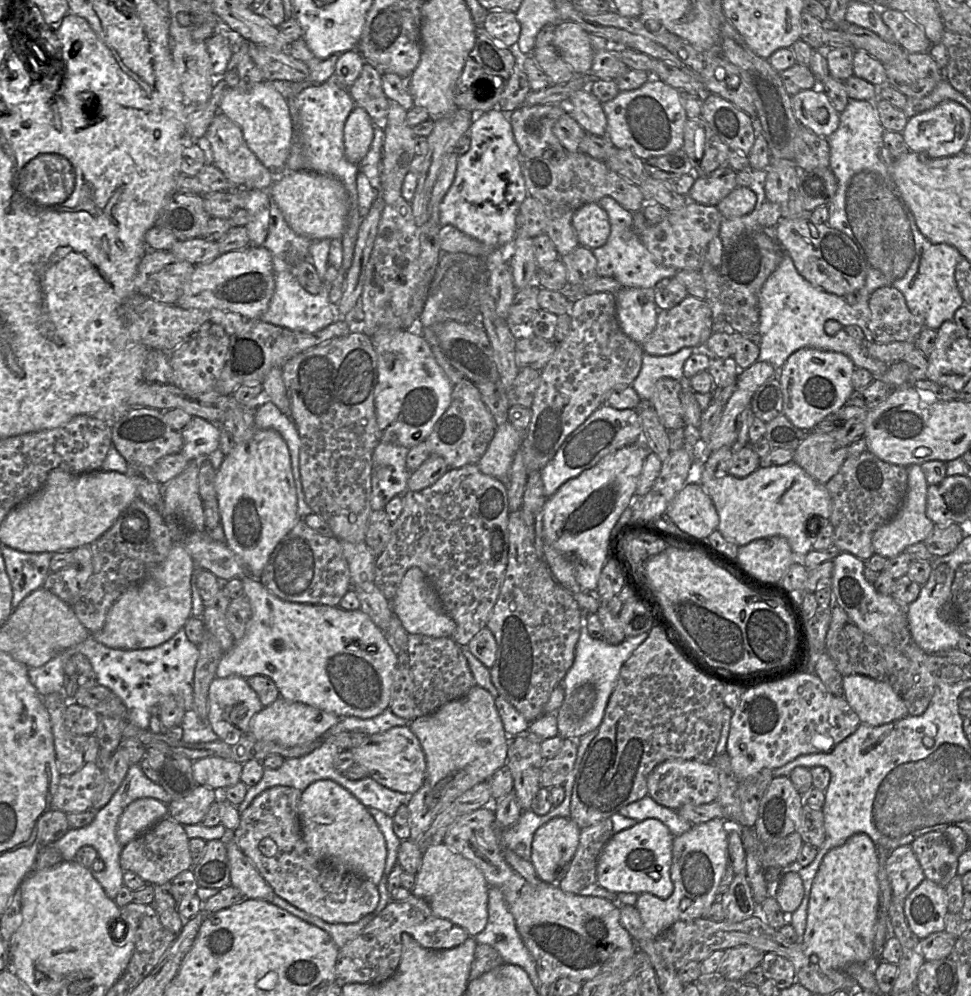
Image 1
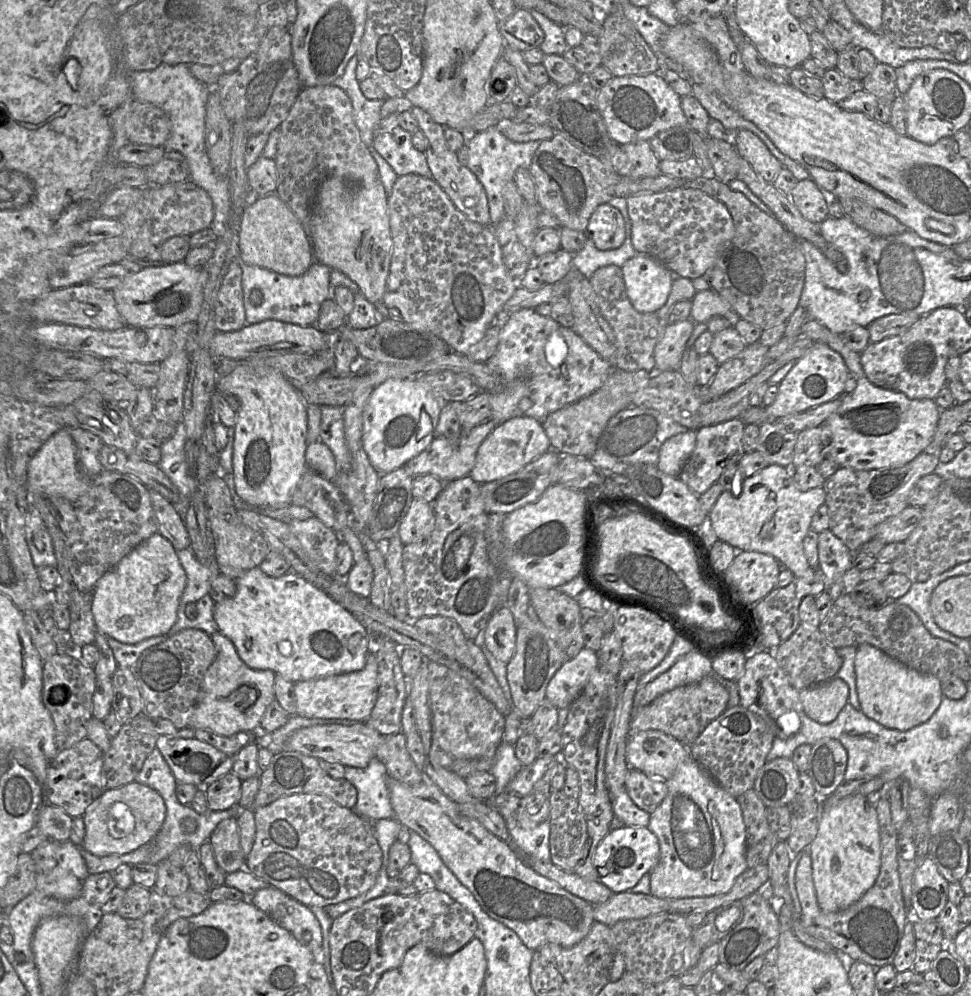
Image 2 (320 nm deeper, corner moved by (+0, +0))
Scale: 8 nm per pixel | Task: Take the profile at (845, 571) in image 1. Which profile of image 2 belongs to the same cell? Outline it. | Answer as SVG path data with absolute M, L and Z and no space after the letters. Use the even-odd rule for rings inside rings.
M827 529L818 534L818 559L826 589L838 585L844 573L851 568L853 553Z

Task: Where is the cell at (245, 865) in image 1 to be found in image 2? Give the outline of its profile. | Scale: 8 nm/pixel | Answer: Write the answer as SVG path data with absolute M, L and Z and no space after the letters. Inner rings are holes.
M274 886L258 890L249 900L279 926L288 930L297 941L306 946L314 954L315 961L315 953L321 948L323 937L321 925L309 907Z

